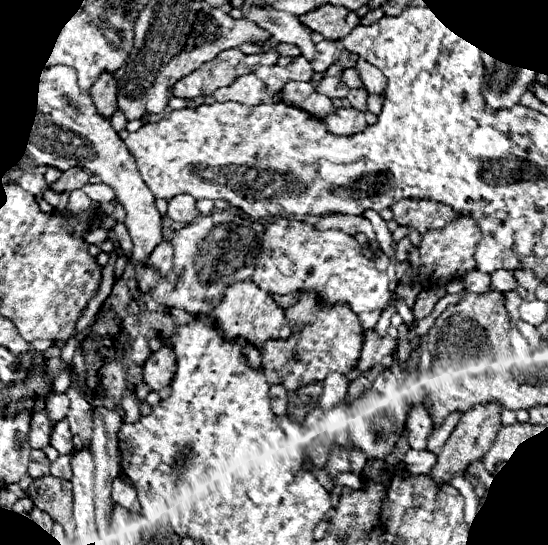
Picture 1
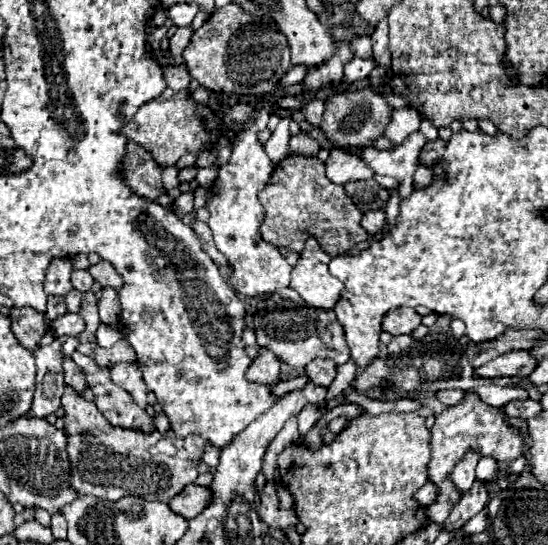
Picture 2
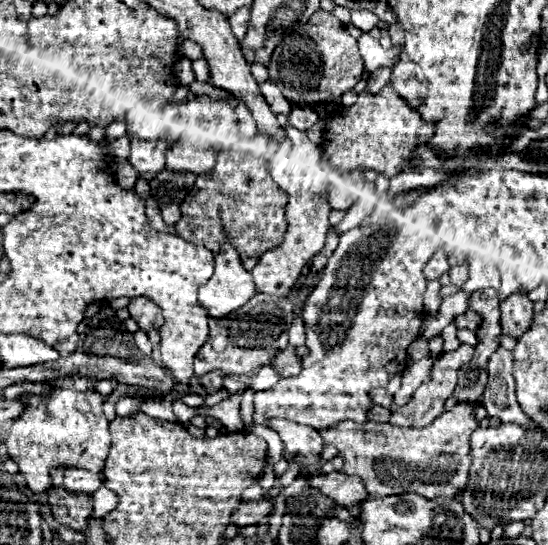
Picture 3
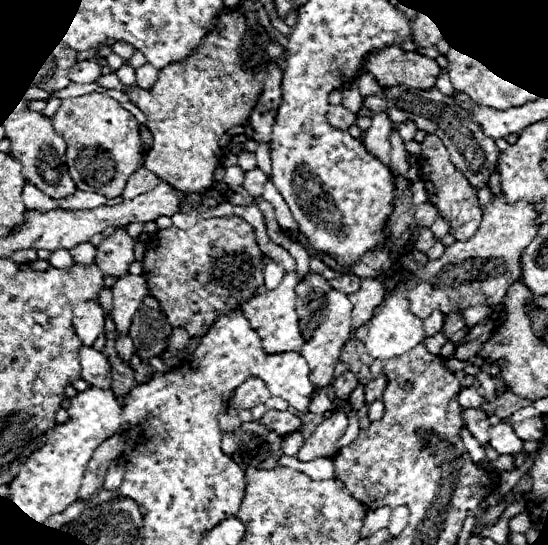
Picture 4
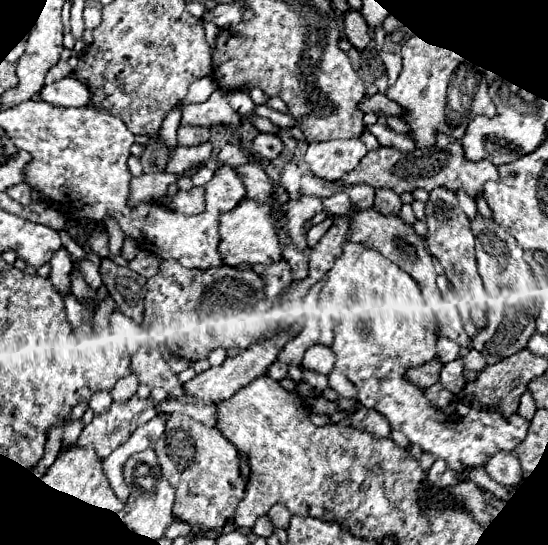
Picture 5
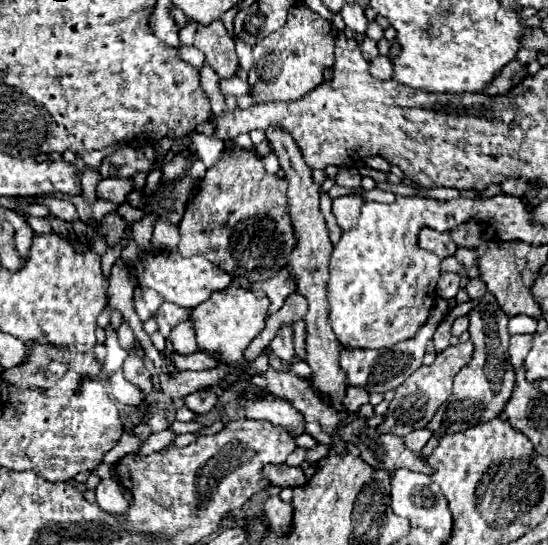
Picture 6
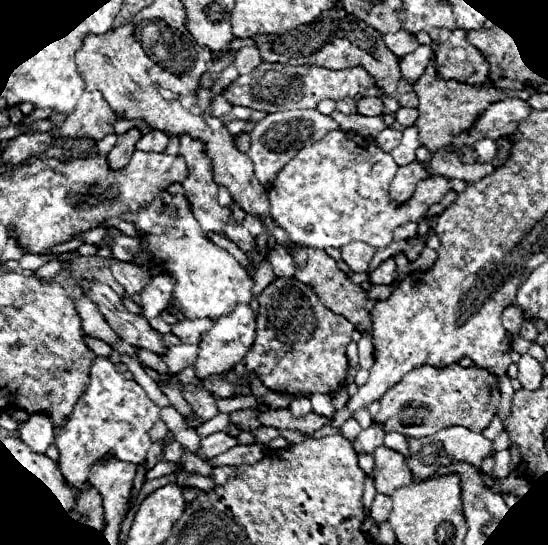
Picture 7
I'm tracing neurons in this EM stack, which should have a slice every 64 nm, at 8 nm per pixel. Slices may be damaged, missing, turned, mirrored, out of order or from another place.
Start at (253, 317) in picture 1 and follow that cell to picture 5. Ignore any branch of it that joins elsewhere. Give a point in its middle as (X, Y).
(248, 238)

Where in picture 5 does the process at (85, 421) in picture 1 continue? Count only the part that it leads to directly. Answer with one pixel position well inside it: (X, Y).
(68, 91)

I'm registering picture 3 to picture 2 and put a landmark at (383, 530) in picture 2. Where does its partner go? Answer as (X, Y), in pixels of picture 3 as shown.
(149, 531)

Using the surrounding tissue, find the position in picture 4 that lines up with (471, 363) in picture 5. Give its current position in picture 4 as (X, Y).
(373, 100)

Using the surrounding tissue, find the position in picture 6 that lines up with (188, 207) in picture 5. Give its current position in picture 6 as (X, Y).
(162, 310)

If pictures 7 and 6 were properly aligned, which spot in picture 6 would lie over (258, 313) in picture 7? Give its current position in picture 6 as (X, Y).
(234, 274)

